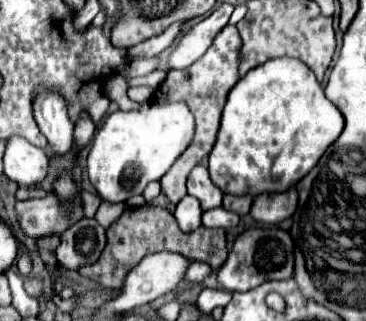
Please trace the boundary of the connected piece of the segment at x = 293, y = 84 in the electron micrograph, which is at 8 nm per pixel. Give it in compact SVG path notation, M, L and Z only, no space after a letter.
M291 57L271 59L251 69L229 91L227 103L221 113L217 143L209 153L211 179L223 193L231 193L231 195L255 197L259 193L287 191L317 165L325 149L341 135L343 125L345 125L343 115L325 97L323 87L317 83L315 75L305 67L305 63Z

